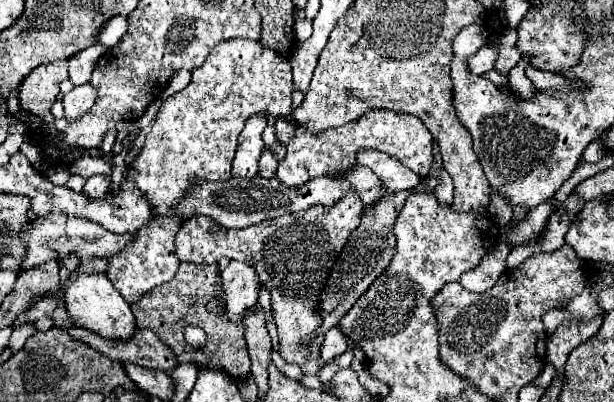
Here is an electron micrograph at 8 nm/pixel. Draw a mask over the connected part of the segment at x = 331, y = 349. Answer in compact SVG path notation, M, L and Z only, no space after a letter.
M338 326L330 328L324 334L324 342L320 346L320 360L322 360L322 364L326 364L326 362L334 360L336 356L340 356L346 348L348 348L348 338L340 332Z

